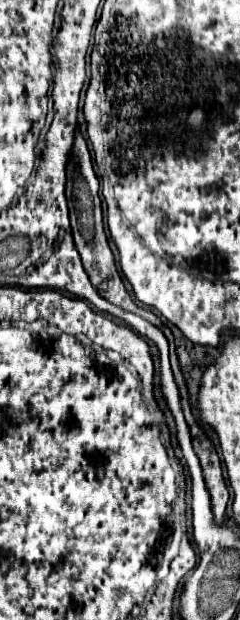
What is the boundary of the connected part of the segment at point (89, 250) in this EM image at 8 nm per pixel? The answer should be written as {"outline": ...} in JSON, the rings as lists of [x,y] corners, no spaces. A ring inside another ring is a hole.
{"outline":[[[76,131],[76,143],[74,143],[74,151],[70,155],[70,163],[68,163],[68,187],[66,187],[66,199],[68,199],[68,207],[70,207],[70,223],[72,223],[72,235],[74,235],[74,243],[76,243],[76,249],[80,253],[80,259],[82,259],[82,265],[90,277],[90,283],[96,287],[96,291],[106,299],[110,301],[112,305],[118,305],[122,307],[124,311],[130,311],[130,313],[136,313],[144,319],[148,319],[150,323],[156,323],[156,327],[160,327],[164,331],[164,335],[168,337],[170,343],[174,343],[174,337],[172,337],[172,331],[162,323],[162,319],[158,315],[154,315],[152,311],[148,309],[140,309],[138,305],[134,305],[134,301],[130,299],[120,275],[118,275],[118,269],[116,269],[116,261],[114,261],[114,255],[110,251],[110,245],[106,241],[106,233],[104,233],[104,225],[102,225],[102,205],[100,205],[100,195],[98,195],[98,177],[92,169],[92,161],[90,161],[90,153],[88,153],[88,147],[86,147],[86,141],[84,137],[80,135],[80,131]]]}

